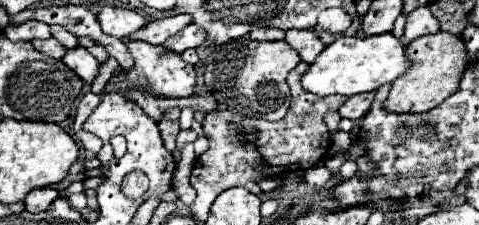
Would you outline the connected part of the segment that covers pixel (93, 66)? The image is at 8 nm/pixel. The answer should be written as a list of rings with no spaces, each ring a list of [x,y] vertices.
[[[83,46],[65,50],[63,62],[65,62],[69,68],[73,68],[73,72],[77,72],[77,76],[81,76],[81,80],[87,82],[87,84],[91,84],[93,78],[97,76],[99,62],[97,62],[97,58],[95,58],[87,48],[83,48]]]

